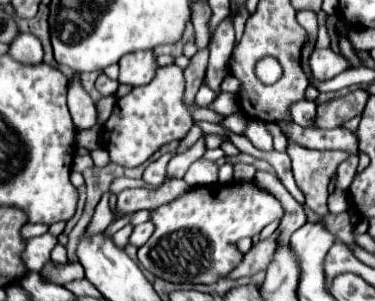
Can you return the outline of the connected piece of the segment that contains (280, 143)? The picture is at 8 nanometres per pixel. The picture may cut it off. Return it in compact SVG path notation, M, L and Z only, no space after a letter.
M267 123L266 128L273 137L274 149L279 152L286 151L288 140L285 135L283 135L280 127L276 123Z

